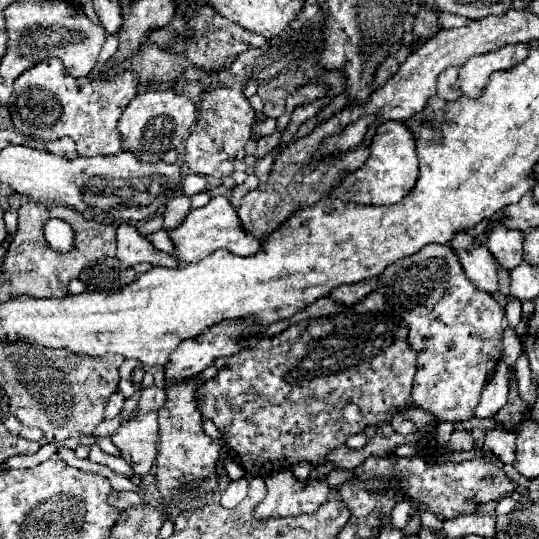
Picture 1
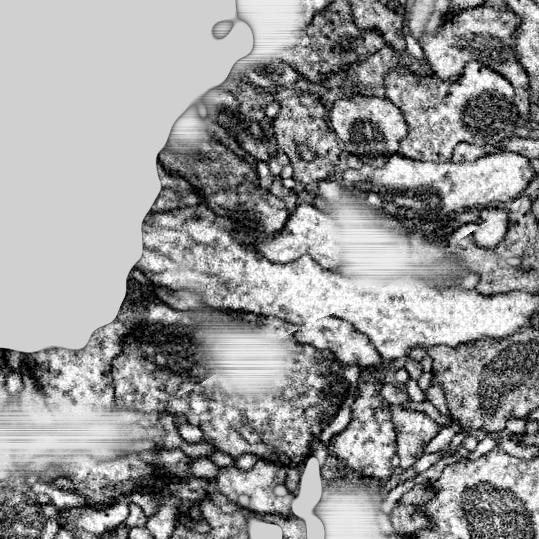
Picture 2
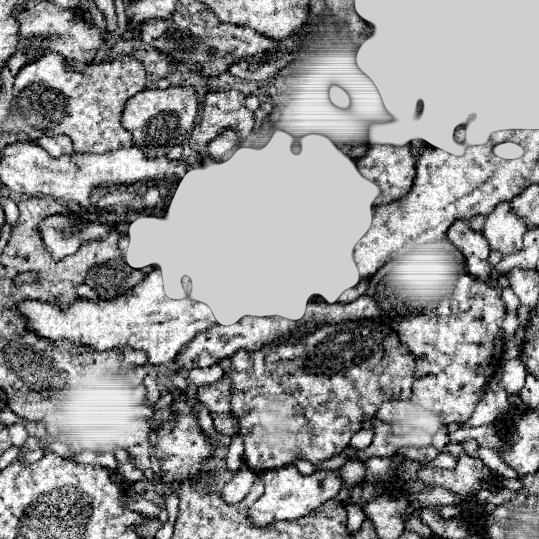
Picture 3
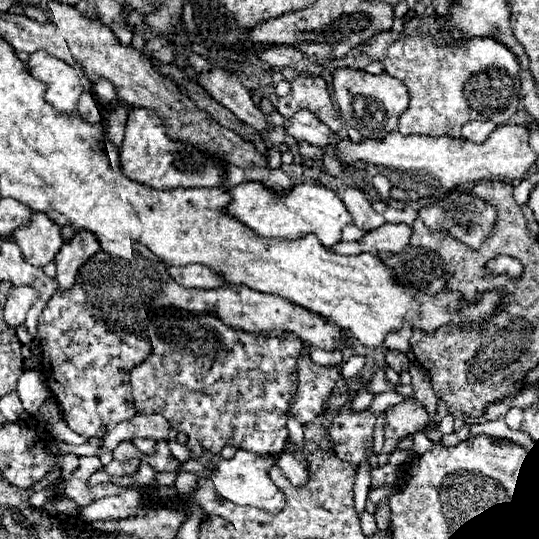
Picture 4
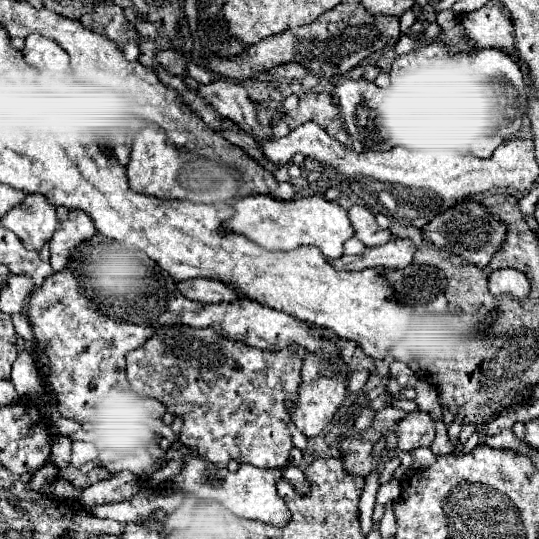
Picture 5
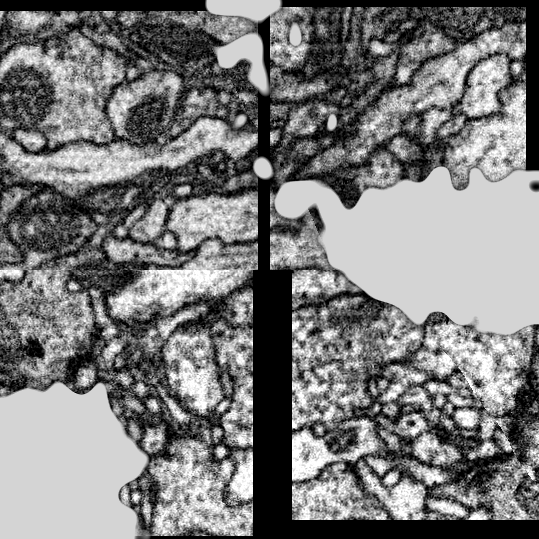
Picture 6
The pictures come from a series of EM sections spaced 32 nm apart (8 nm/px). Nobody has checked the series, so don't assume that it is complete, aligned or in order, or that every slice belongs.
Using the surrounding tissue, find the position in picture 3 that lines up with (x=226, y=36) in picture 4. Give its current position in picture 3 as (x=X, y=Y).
(x=306, y=51)

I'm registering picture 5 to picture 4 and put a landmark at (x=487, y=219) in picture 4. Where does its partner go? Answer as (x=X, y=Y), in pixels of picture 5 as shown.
(x=493, y=234)

